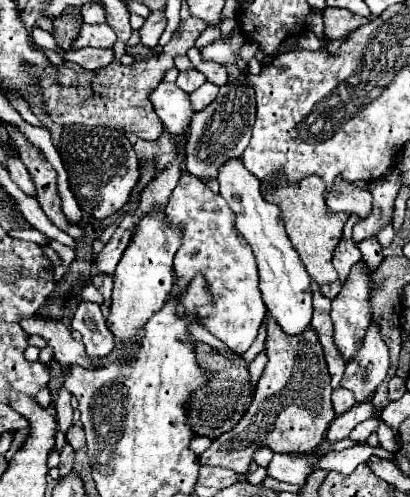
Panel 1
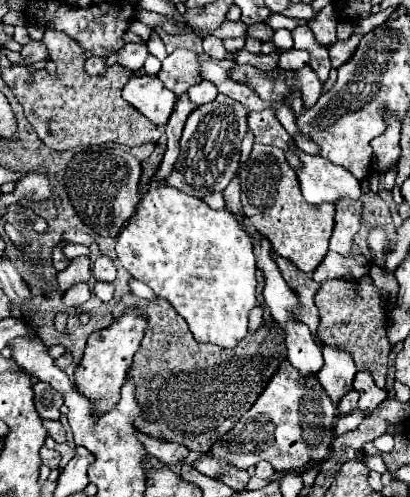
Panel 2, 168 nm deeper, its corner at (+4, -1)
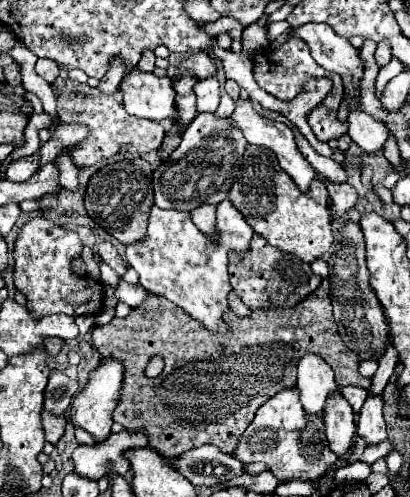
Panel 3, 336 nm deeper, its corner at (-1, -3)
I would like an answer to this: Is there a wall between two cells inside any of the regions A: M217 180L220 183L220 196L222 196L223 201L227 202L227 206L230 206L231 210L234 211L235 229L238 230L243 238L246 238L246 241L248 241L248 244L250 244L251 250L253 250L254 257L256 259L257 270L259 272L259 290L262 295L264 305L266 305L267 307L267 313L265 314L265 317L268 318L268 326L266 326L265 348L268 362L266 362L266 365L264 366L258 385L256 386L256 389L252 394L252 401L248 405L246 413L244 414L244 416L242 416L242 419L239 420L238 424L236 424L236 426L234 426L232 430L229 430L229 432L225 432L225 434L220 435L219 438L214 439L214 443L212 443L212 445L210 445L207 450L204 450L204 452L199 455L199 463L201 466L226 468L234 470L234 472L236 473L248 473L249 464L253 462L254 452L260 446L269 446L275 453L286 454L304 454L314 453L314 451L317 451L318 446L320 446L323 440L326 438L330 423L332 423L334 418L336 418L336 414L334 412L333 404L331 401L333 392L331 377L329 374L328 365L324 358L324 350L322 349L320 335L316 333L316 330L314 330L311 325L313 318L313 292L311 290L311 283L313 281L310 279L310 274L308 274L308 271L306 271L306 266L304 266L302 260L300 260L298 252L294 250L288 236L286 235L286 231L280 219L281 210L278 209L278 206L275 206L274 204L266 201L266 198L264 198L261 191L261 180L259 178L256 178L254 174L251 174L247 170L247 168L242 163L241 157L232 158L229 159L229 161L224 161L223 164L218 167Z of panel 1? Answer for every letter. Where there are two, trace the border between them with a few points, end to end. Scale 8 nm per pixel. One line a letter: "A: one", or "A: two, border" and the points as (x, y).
A: two, border (267, 313), (287, 333), (298, 334), (310, 325)

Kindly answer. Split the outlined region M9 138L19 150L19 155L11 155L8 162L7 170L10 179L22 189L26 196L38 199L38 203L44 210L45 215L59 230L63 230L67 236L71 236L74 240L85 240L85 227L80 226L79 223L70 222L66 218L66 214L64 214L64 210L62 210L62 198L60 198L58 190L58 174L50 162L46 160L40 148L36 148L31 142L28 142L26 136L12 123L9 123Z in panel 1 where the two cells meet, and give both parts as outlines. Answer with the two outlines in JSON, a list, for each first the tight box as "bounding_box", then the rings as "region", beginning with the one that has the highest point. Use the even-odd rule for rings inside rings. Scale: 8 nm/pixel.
[{"bounding_box":[9,123,85,241],"region":[[[9,123],[9,138],[18,148],[18,157],[33,178],[37,191],[36,198],[45,215],[67,236],[71,236],[77,241],[85,240],[85,227],[80,226],[79,223],[70,222],[62,210],[62,198],[60,198],[58,190],[58,174],[46,160],[40,148],[36,148],[31,142],[28,142],[26,136],[12,123]]]},{"bounding_box":[7,155,37,198],"region":[[[11,155],[7,170],[10,179],[22,189],[22,192],[24,192],[26,196],[30,196],[31,198],[37,197],[36,186],[34,185],[33,178],[31,178],[30,172],[28,172],[26,166],[24,166],[24,163],[22,163],[17,155]]]}]

